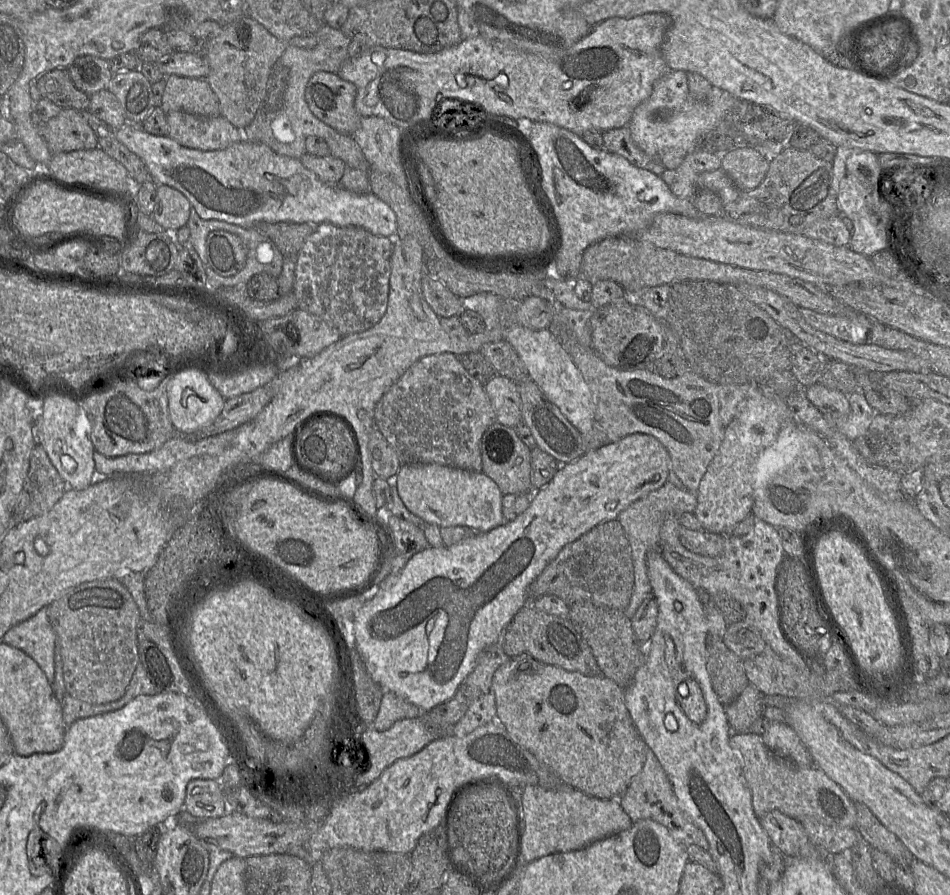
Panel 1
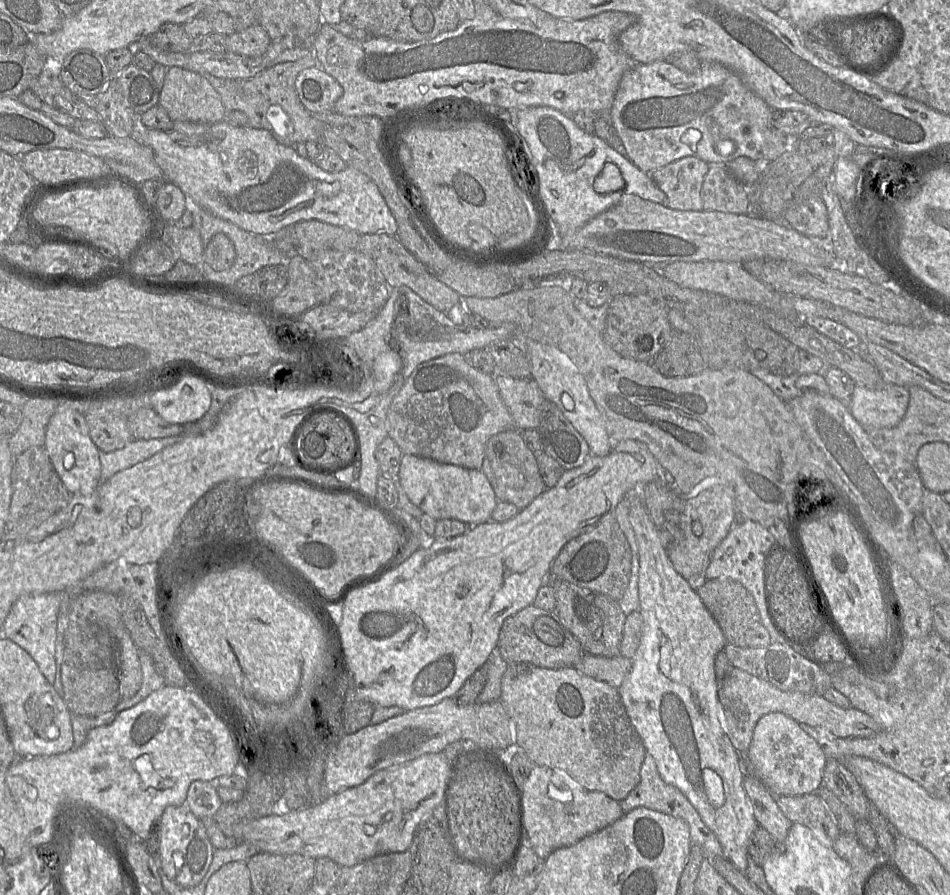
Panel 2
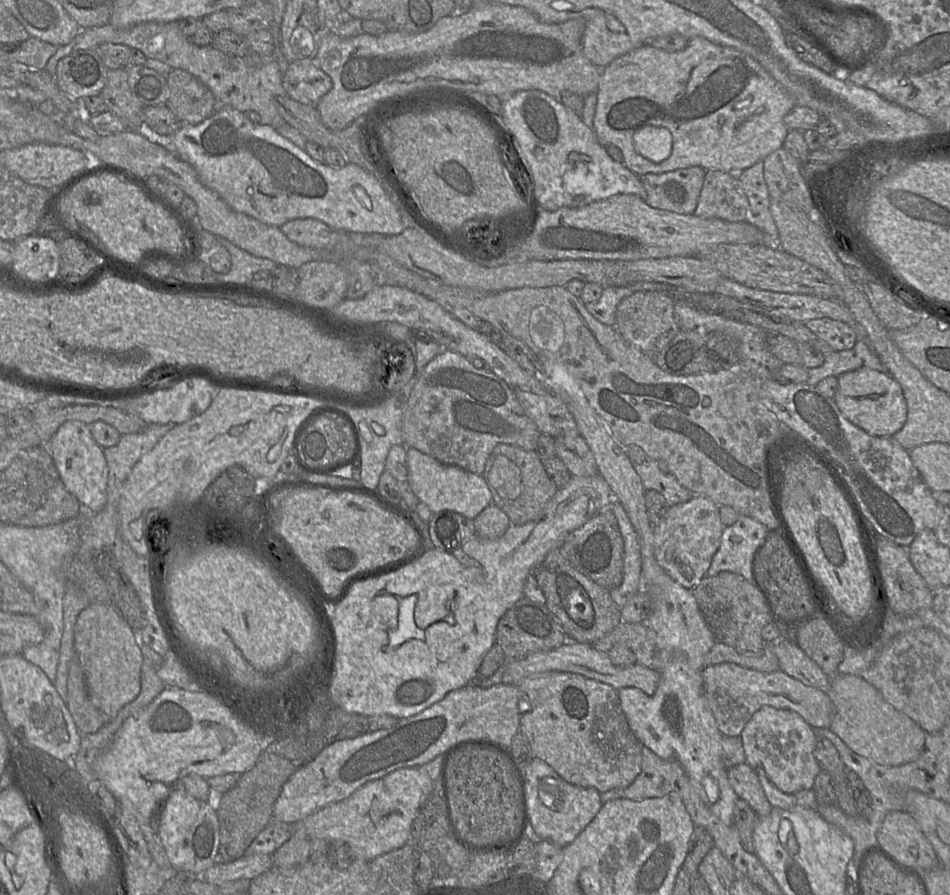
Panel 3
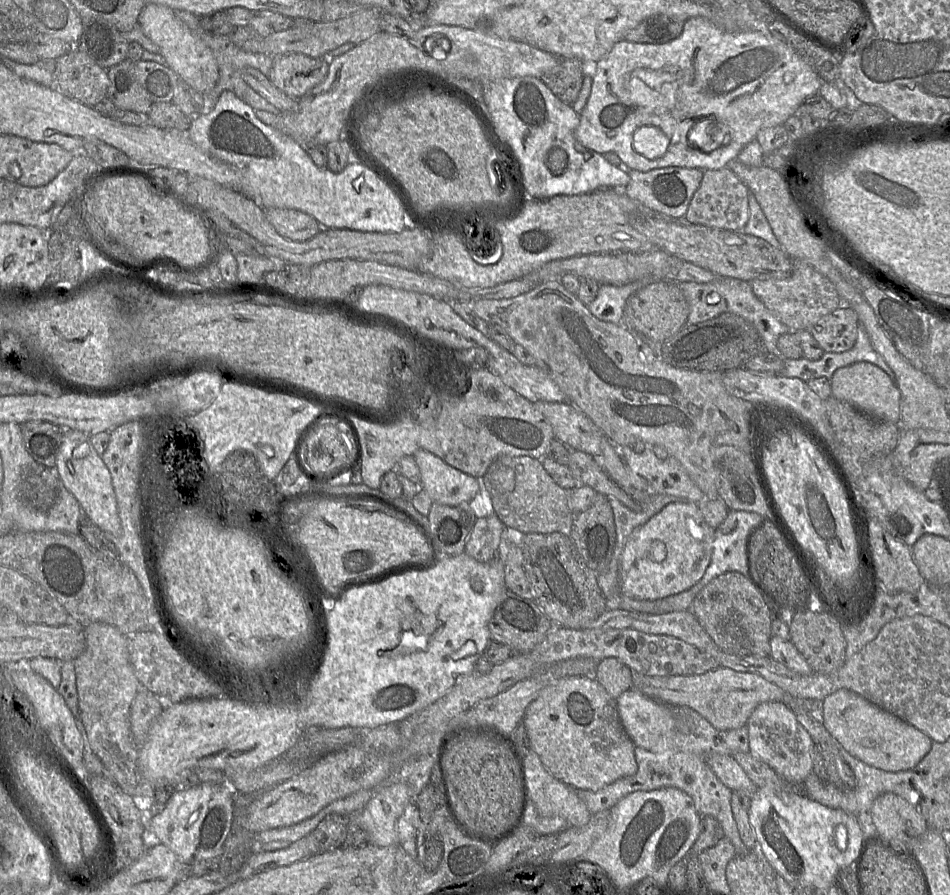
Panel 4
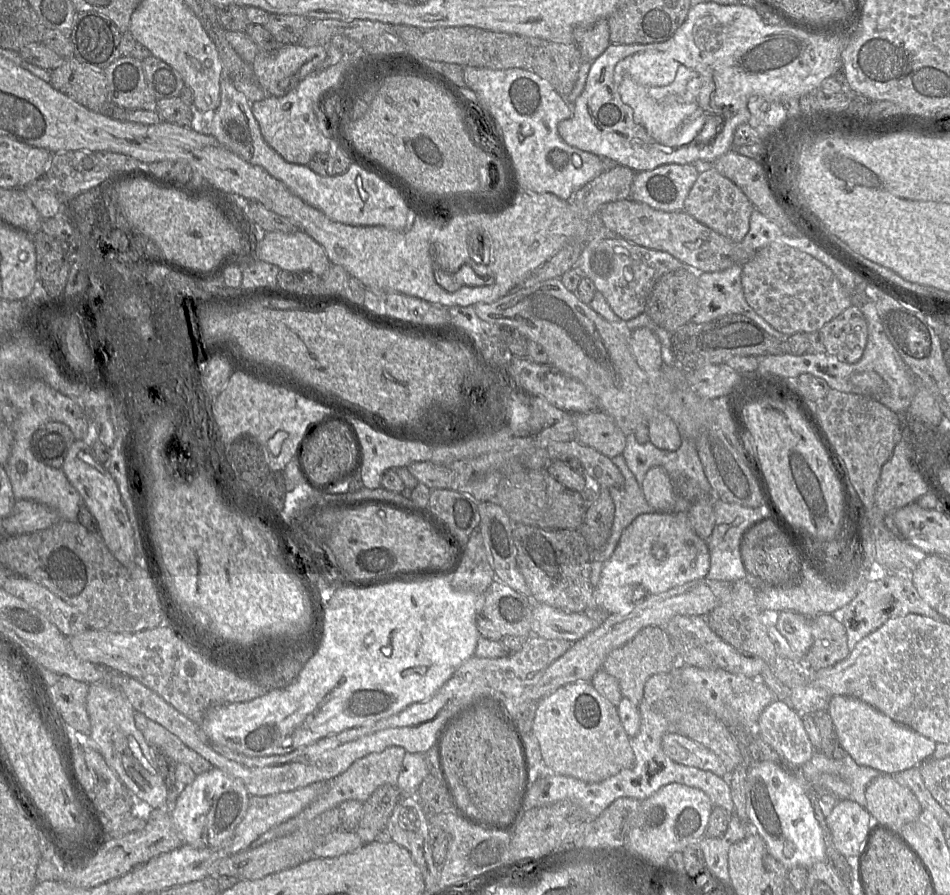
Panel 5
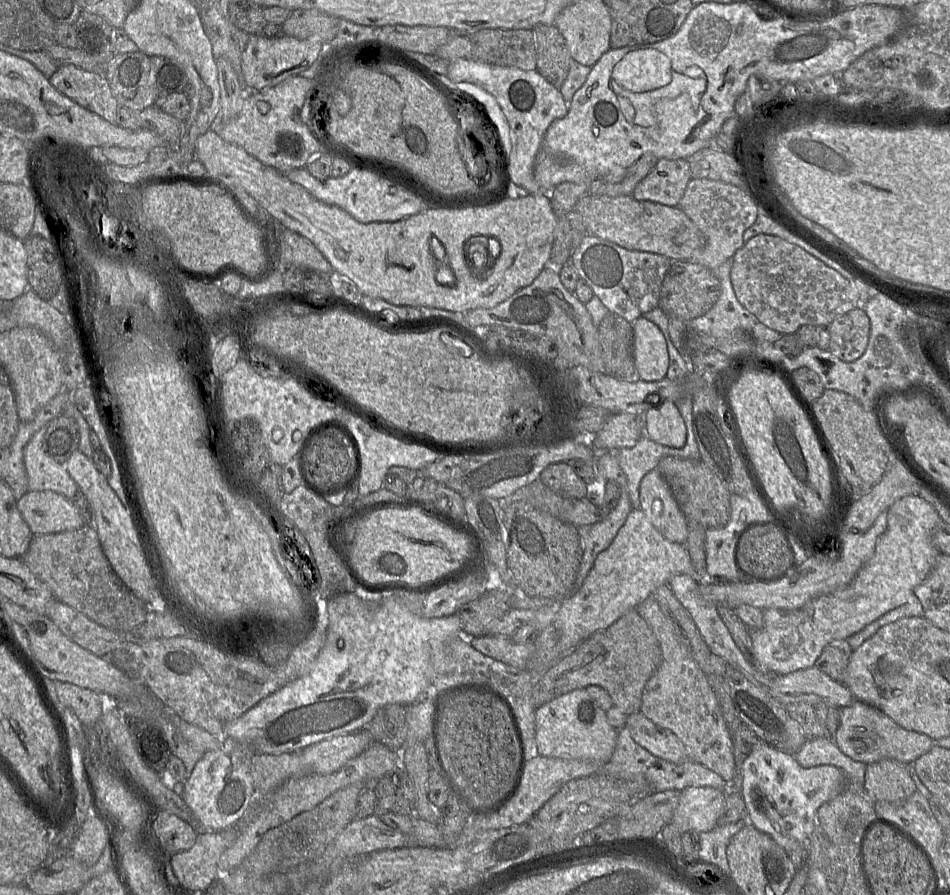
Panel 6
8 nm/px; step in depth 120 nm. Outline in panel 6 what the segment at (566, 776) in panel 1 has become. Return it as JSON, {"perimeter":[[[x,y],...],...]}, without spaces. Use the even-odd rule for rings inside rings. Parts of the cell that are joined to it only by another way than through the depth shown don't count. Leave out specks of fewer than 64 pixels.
{"perimeter":[[[577,689],[536,709],[537,753],[544,757],[588,760],[607,763],[614,752],[618,730],[612,727],[606,712],[585,689]]]}

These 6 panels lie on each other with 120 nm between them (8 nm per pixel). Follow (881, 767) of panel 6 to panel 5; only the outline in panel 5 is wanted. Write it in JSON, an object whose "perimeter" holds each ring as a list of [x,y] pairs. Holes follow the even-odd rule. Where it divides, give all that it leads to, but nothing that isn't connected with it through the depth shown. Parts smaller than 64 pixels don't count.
{"perimeter":[[[881,774],[872,780],[865,796],[871,823],[877,822],[896,834],[902,835],[901,828],[915,821],[922,811],[913,792],[889,774]]]}

